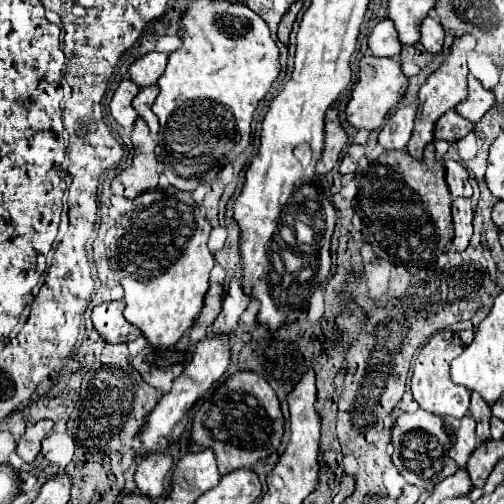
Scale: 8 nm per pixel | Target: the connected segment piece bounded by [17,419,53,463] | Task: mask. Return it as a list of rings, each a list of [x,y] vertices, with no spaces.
[[[43,419],[39,423],[35,423],[31,429],[27,429],[21,437],[21,441],[17,443],[17,455],[25,461],[25,463],[33,463],[35,457],[39,455],[41,449],[41,439],[53,429],[53,421],[51,419]]]

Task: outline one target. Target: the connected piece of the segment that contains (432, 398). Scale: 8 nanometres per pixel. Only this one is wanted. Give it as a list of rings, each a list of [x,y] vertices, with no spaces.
[[[445,329],[439,331],[431,337],[431,341],[421,349],[419,357],[415,359],[415,371],[413,371],[413,379],[411,379],[411,391],[413,391],[413,399],[419,403],[421,409],[435,413],[439,417],[455,417],[455,419],[463,419],[469,411],[469,391],[465,387],[457,387],[455,383],[451,383],[449,377],[449,365],[455,357],[459,357],[465,351],[463,341],[459,339],[457,333]]]

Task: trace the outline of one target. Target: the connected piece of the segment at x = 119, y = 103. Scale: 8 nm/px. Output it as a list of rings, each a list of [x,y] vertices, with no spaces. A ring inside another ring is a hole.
[[[123,79],[113,95],[111,115],[123,129],[133,129],[133,125],[137,121],[137,111],[131,105],[131,101],[135,99],[137,93],[139,93],[139,87],[135,83],[131,83],[131,79]]]

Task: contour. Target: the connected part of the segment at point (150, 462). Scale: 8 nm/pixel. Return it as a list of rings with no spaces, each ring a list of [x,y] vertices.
[[[155,455],[155,459],[143,459],[143,463],[137,463],[135,483],[141,495],[149,499],[157,499],[163,493],[165,475],[169,473],[173,465],[173,459],[167,455]]]

